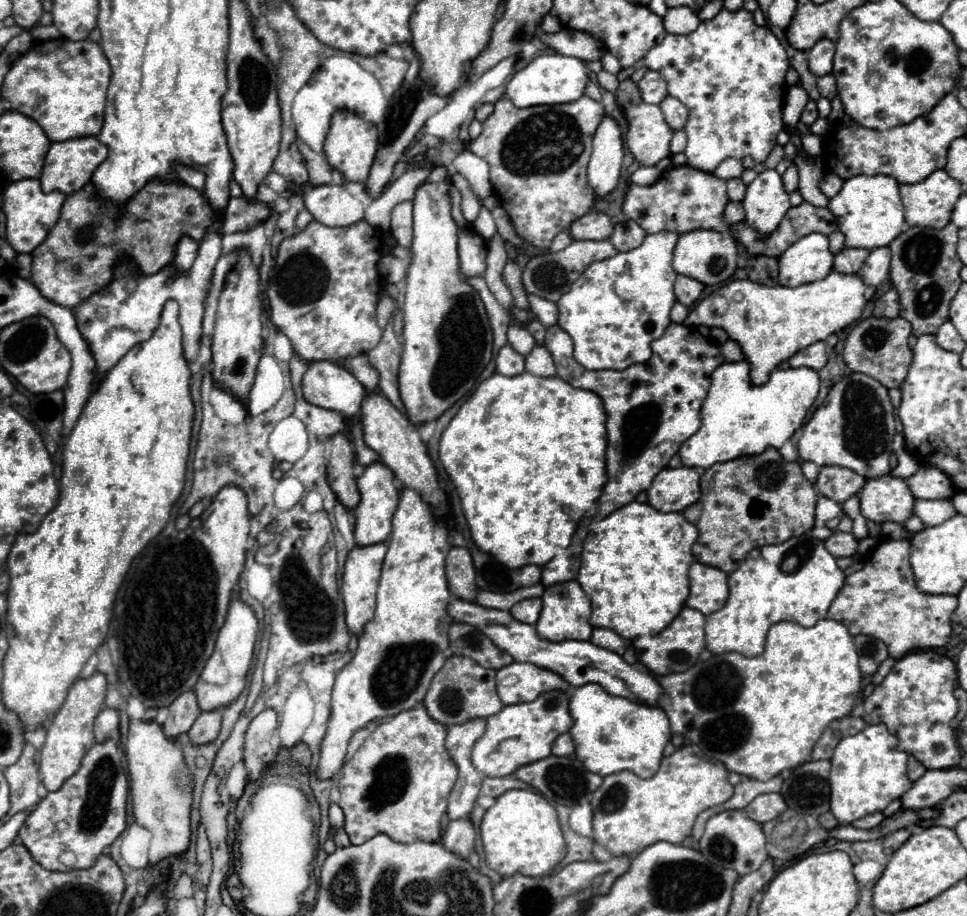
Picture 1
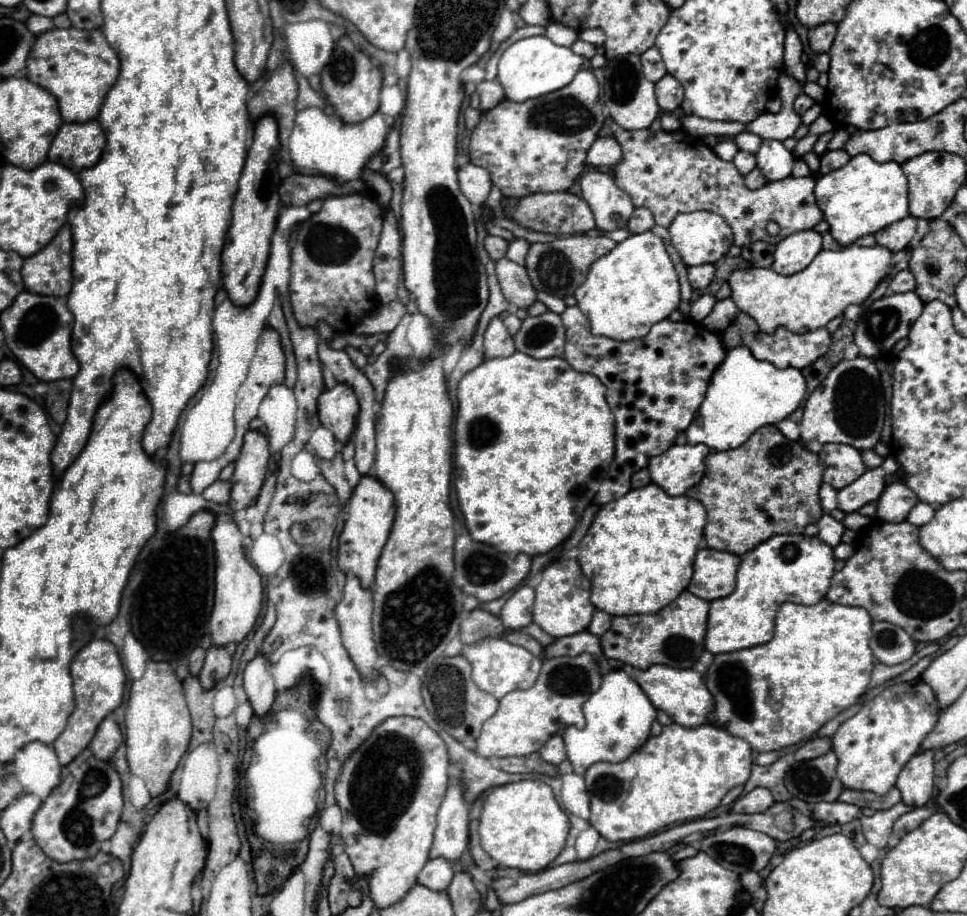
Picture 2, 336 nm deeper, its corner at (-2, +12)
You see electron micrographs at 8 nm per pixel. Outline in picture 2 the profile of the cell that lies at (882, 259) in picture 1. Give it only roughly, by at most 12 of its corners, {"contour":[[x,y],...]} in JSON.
{"contour":[[906,216],[876,232],[876,242],[892,252],[908,248],[916,218]]}

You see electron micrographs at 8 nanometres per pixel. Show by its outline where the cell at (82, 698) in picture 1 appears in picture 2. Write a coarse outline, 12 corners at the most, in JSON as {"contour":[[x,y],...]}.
{"contour":[[110,640],[72,660],[76,708],[54,742],[62,766],[122,704],[126,674]]}

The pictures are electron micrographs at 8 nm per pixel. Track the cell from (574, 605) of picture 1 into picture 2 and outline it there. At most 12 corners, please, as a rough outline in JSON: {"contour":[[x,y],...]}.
{"contour":[[578,560],[536,586],[534,622],[554,638],[588,628],[594,606]]}

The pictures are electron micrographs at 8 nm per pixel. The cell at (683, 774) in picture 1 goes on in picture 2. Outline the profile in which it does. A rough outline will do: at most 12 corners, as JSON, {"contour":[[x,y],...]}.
{"contour":[[672,722],[586,770],[610,842],[702,818],[746,784],[752,748]]}

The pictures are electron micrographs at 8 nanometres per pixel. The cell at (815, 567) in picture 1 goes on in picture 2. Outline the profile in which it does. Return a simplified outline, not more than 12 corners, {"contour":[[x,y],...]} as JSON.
{"contour":[[772,536],[710,602],[706,650],[766,644],[776,602],[826,596],[832,548]]}

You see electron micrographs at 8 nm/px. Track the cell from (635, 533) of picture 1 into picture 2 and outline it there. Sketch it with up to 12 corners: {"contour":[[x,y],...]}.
{"contour":[[648,484],[580,540],[592,604],[652,614],[680,596],[704,506]]}

